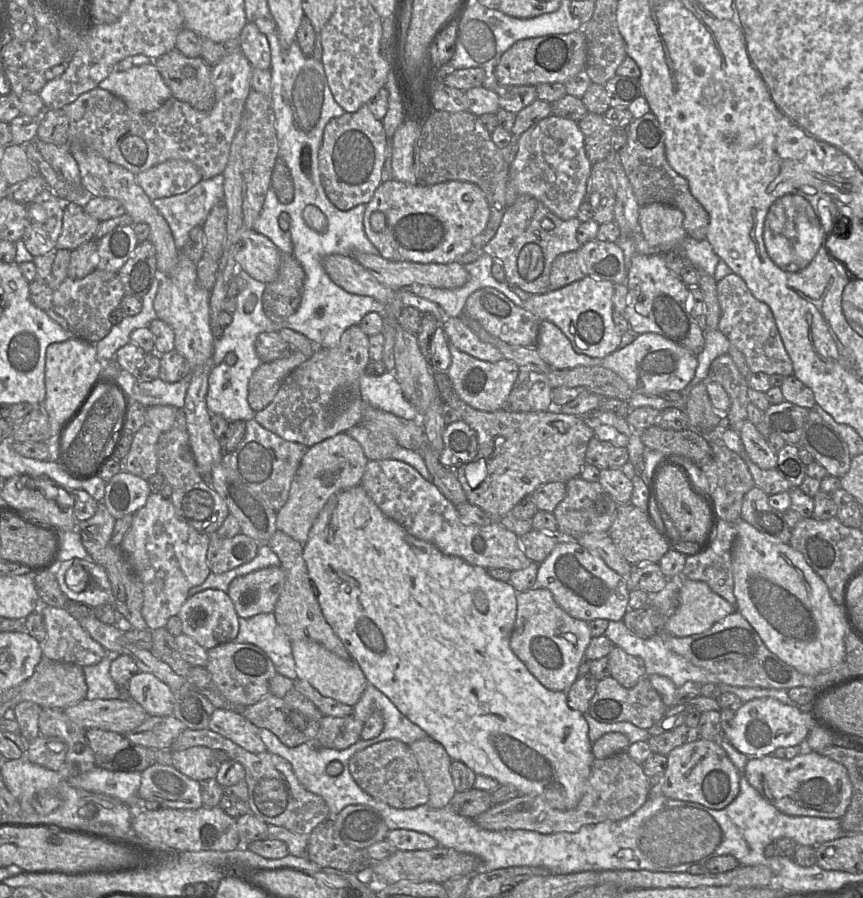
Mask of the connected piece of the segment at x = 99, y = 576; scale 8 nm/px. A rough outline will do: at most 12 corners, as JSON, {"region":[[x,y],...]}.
{"region":[[89,557],[59,562],[68,599],[92,609],[113,603],[106,571]]}

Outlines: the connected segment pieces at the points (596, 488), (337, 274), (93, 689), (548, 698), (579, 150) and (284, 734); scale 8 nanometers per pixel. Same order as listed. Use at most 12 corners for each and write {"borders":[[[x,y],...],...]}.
{"borders":[[[597,481],[566,482],[553,511],[568,536],[608,532],[618,504]],[[331,254],[321,263],[348,293],[385,306],[395,290],[382,285],[354,257]],[[113,654],[83,667],[86,698],[118,699],[123,688],[109,670]],[[360,484],[303,545],[368,681],[476,775],[577,806],[583,713],[517,591]],[[551,114],[522,133],[517,194],[577,217],[593,165],[577,122]],[[268,693],[243,708],[259,729],[290,748],[310,742],[289,723],[283,698]]]}

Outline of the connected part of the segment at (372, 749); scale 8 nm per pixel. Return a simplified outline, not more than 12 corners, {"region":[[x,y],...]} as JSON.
{"region":[[388,739],[349,761],[357,785],[396,809],[427,804],[405,743]]}

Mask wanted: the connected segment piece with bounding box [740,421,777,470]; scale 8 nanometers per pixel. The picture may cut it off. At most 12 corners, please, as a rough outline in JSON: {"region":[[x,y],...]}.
{"region":[[746,421],[740,437],[749,458],[764,470],[776,468],[777,452],[754,424]]}

